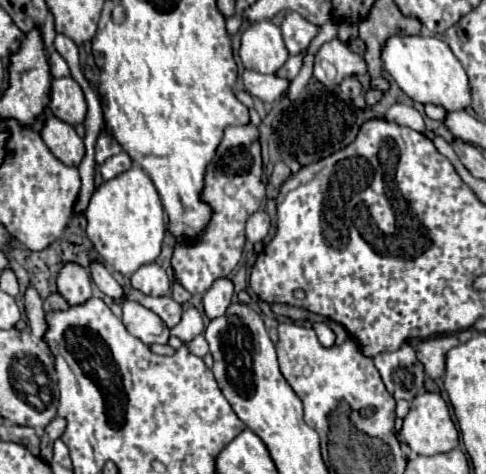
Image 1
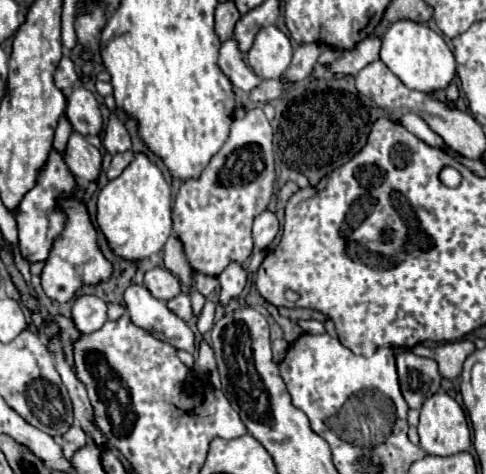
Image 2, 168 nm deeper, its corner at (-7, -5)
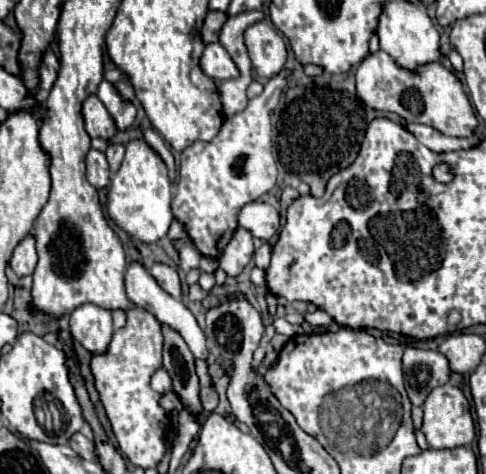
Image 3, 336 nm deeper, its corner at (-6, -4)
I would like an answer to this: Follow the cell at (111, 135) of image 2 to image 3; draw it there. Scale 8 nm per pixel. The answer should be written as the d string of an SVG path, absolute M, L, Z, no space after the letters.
M103 80L103 82L99 84L97 98L107 106L107 110L109 110L111 116L115 118L115 124L117 124L119 130L125 130L125 128L129 128L129 126L133 124L137 108L133 106L133 102L125 100L125 98L115 90L115 86L113 86L111 82Z

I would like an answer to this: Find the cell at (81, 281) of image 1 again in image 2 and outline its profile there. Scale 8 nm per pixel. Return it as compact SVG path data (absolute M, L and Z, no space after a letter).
M82 295L72 305L72 319L80 333L96 331L106 321L106 303L96 295Z

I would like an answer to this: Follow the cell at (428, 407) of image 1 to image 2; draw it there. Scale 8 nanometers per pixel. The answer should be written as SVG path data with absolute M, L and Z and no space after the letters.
M438 391L424 401L424 405L420 409L418 435L420 435L420 447L428 455L448 457L448 455L456 455L460 451L468 451L468 447L470 447L470 429L466 423L466 415L464 415L462 407L444 391Z

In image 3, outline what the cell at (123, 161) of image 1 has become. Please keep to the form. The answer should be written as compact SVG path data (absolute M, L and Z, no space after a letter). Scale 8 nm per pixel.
M109 144L105 156L107 156L107 162L109 162L111 174L115 174L119 170L121 160L123 160L123 154L125 154L125 146L123 144Z

